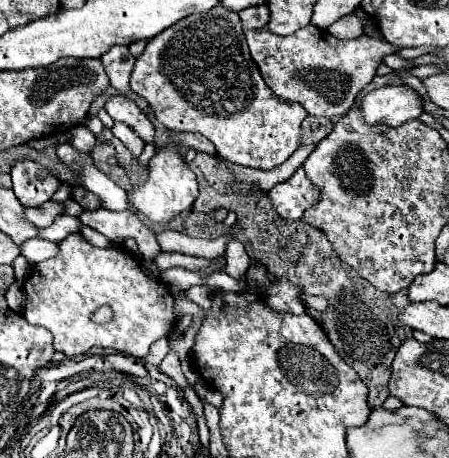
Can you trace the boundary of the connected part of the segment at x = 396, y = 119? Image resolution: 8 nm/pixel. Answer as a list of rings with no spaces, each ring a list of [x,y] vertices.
[[[388,85],[370,91],[362,105],[362,115],[368,125],[388,125],[398,127],[410,119],[420,117],[422,101],[410,87]]]

